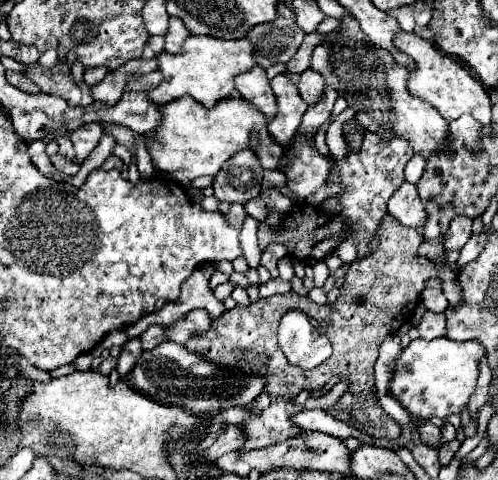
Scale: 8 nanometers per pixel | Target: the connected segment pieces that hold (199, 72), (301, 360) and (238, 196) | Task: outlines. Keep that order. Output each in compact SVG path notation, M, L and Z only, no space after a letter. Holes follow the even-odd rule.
M189 35L181 47L181 53L161 53L157 57L157 69L163 73L163 83L153 91L147 91L147 97L155 105L165 105L169 101L181 99L183 95L191 95L203 107L213 107L219 99L225 99L233 91L233 77L255 67L253 61L253 45L249 39L213 39L209 35Z
M291 309L281 317L279 347L289 363L303 369L313 369L331 355L327 337L317 337L315 341L309 317L299 309Z
M239 151L229 159L213 183L215 197L225 203L247 203L261 193L261 165L253 151ZM259 183L259 187L255 187Z

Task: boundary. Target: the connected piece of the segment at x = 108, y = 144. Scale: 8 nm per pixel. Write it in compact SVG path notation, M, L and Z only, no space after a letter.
M104 133L103 137L101 137L101 143L89 153L89 159L85 159L85 167L81 165L81 173L85 173L85 177L87 177L93 169L97 169L97 167L103 165L103 161L111 155L113 143L115 143L115 139L113 139L111 135Z

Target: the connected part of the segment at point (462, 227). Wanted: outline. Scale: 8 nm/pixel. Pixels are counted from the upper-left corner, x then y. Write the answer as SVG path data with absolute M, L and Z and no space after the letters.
M455 217L449 225L449 231L451 235L447 237L445 241L445 249L451 251L451 249L457 249L461 251L463 245L469 241L469 237L473 235L471 233L471 219L469 217Z

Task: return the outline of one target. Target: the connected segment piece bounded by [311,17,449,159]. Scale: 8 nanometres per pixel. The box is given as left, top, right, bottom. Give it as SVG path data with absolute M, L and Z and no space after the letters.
M345 17L339 31L333 31L325 37L325 41L313 51L311 69L321 73L325 77L327 85L337 89L337 93L347 99L349 107L355 109L355 119L367 131L381 135L381 139L385 139L385 141L389 141L393 135L401 135L403 139L409 141L409 147L413 149L413 153L421 155L423 159L429 159L429 157L437 155L439 151L449 151L449 141L447 141L449 139L449 123L437 113L437 109L433 109L429 103L413 97L407 91L409 71L405 67L397 65L395 59L385 49L373 47L373 43L369 43L369 39L365 39L365 33L361 31L361 27L357 27L357 19Z

